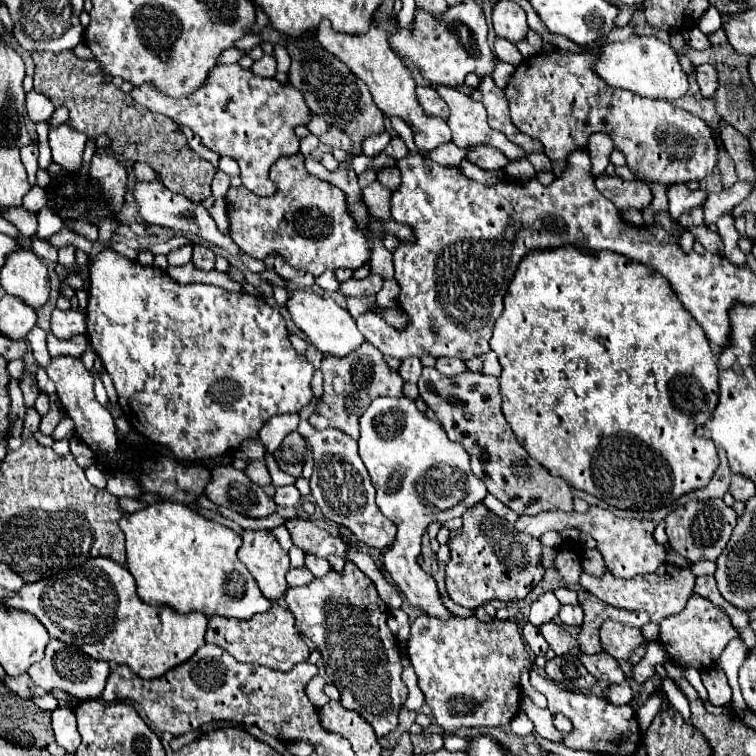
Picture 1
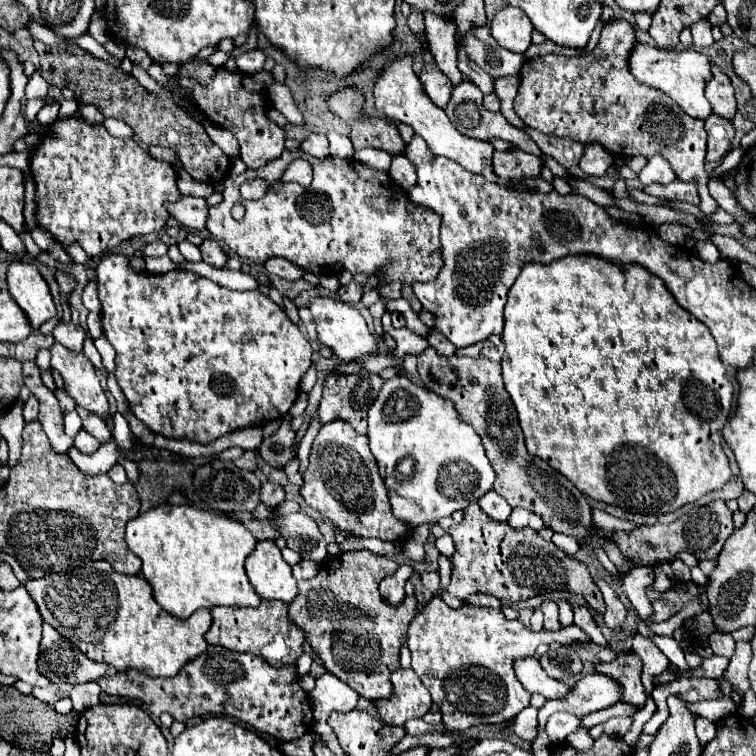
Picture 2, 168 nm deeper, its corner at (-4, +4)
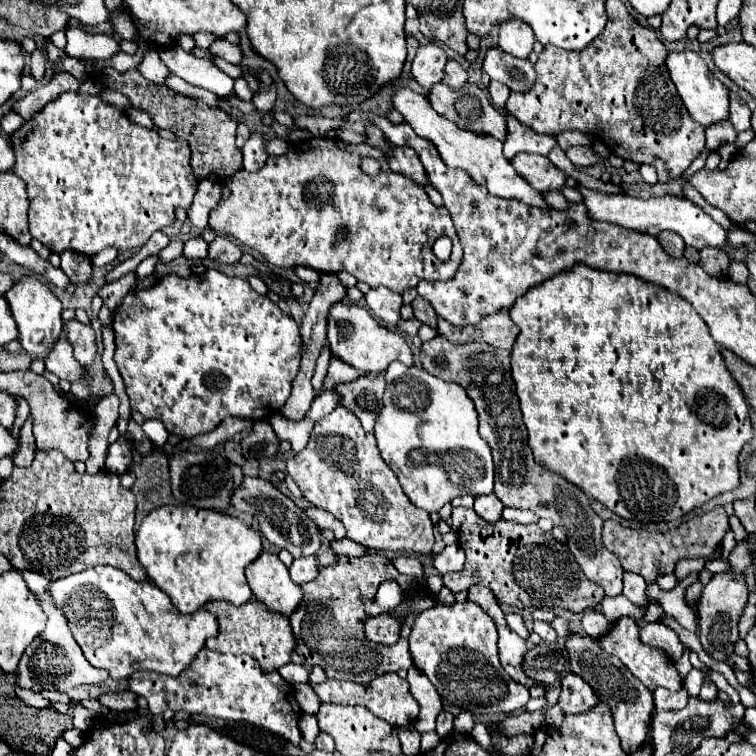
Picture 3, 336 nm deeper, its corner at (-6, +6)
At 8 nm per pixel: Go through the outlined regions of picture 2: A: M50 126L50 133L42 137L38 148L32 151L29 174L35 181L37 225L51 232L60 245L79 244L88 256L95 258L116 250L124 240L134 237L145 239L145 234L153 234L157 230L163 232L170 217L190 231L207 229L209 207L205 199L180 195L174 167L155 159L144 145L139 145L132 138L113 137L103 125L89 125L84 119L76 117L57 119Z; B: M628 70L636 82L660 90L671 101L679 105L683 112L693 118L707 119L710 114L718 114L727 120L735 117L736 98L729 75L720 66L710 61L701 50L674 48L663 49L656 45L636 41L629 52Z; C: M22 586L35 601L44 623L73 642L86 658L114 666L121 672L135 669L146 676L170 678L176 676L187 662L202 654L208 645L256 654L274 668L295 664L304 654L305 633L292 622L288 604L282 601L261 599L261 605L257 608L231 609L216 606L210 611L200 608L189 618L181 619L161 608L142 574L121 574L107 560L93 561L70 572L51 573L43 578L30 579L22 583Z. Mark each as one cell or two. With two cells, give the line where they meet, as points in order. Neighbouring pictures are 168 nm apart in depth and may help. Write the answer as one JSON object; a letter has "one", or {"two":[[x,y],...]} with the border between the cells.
{"A":{"two":[[180,195],[176,200],[167,200],[163,204],[170,216]]},"B":{"two":[[712,63],[709,66],[710,78],[703,88],[704,97],[710,104],[712,112]]},"C":{"two":[[210,610],[210,626],[203,635],[207,645]]}}

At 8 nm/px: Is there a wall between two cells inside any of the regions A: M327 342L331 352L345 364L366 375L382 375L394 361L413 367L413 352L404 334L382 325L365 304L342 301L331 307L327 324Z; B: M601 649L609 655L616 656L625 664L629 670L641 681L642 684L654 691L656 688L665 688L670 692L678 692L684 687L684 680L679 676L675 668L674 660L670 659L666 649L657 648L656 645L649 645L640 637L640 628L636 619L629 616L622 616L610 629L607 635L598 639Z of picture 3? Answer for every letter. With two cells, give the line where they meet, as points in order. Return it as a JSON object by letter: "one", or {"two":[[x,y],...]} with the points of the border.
{"A":"one","B":"one"}

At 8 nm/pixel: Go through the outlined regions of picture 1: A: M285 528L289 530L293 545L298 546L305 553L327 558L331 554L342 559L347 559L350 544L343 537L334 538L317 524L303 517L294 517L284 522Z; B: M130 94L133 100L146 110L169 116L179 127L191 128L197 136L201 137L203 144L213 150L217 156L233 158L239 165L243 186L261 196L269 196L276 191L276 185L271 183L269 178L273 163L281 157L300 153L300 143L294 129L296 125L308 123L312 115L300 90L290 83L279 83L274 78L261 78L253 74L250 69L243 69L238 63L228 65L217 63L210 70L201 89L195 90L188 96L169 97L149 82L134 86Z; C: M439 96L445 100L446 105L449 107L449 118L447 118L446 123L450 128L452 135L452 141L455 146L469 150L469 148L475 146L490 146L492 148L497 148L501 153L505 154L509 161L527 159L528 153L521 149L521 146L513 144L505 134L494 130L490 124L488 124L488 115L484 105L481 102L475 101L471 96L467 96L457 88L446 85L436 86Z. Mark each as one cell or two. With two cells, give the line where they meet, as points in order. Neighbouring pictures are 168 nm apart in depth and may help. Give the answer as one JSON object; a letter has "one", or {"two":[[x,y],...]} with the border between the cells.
{"A":"one","B":"one","C":"one"}

